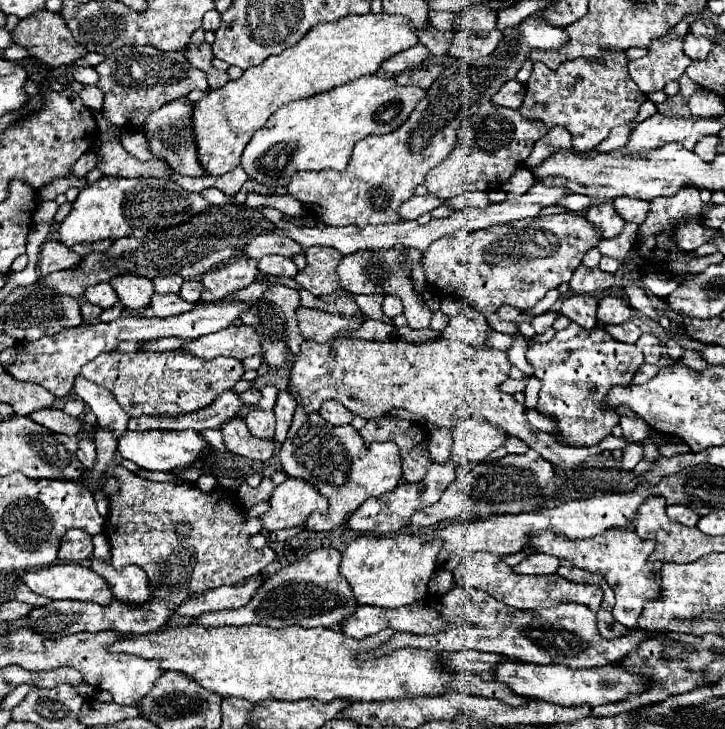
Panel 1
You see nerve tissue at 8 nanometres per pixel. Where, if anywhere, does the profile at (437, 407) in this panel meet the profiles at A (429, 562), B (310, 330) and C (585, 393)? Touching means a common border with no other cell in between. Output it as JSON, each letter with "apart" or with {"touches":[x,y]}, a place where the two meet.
{"A":"apart","B":{"touches":[320,342]},"C":{"touches":[580,446]}}

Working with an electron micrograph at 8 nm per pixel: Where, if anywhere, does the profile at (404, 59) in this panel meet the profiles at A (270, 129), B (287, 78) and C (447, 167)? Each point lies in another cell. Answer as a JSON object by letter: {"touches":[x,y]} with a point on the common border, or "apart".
{"A":{"touches":[387,73]},"B":{"touches":[396,54]},"C":"apart"}

